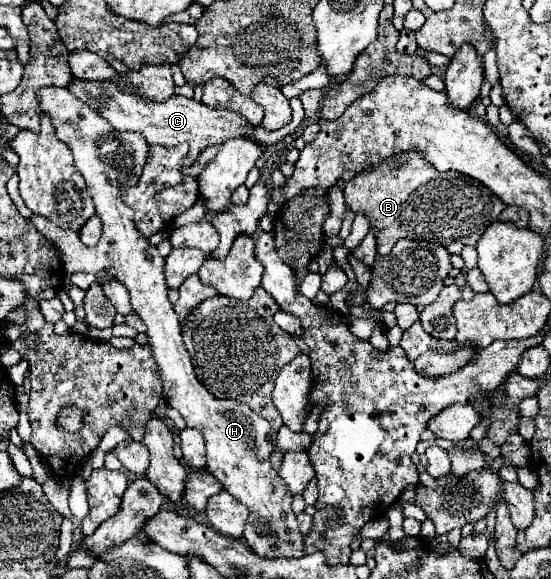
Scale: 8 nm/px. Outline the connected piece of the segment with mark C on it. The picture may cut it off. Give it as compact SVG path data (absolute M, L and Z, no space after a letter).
M94 81L94 85L102 91L104 99L102 97L96 97L100 101L98 105L98 115L104 117L110 127L114 131L136 131L140 133L150 145L162 145L162 147L178 147L182 143L188 143L190 145L190 151L186 155L186 161L188 165L192 165L198 157L198 153L210 145L218 145L218 143L224 143L232 137L244 137L244 127L248 127L250 123L246 123L246 119L242 119L238 113L234 111L228 111L228 109L214 109L214 107L206 107L204 103L198 103L194 99L186 99L186 97L180 97L180 95L174 95L170 97L168 101L160 103L160 101L152 101L152 99L144 99L136 93L128 93L128 91L120 91L118 83L116 81Z

